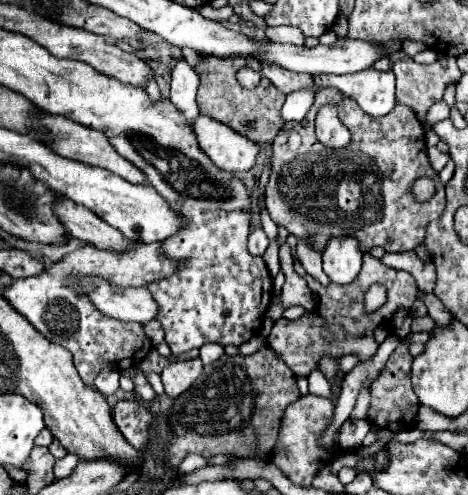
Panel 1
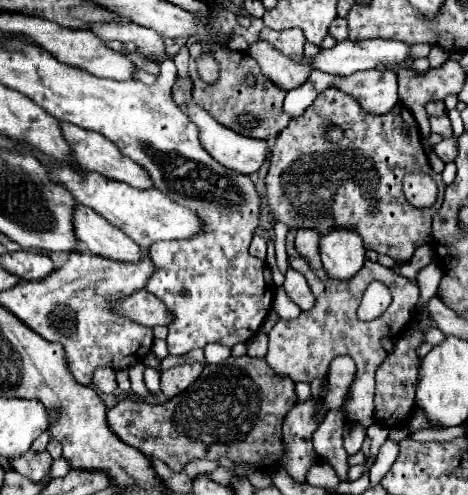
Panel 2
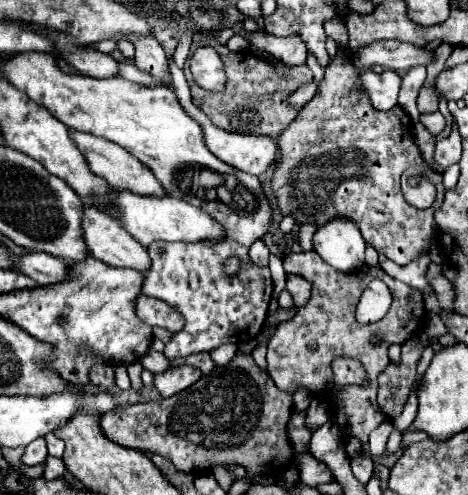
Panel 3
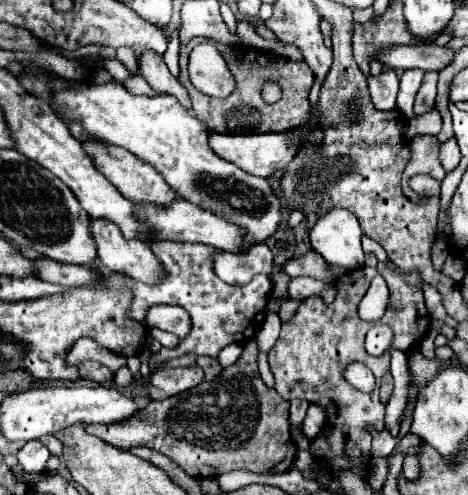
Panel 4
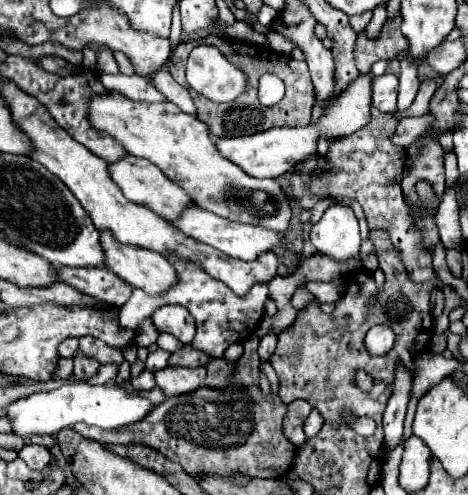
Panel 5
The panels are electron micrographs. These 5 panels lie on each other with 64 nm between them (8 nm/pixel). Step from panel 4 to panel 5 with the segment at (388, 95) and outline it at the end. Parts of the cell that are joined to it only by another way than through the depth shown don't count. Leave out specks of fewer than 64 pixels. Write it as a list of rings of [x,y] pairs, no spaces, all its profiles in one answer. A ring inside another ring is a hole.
[[[394,74],[372,78],[372,104],[380,112],[396,112],[396,96],[398,96],[398,78]]]

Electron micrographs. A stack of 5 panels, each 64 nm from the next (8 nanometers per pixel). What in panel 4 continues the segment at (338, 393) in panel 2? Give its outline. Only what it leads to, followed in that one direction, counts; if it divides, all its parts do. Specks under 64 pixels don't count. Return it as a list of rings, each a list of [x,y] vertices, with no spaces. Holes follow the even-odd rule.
[[[360,362],[348,364],[348,366],[342,370],[342,376],[344,376],[354,388],[358,388],[358,390],[362,390],[362,392],[372,392],[372,390],[374,390],[374,376],[372,376],[372,372],[370,372],[364,364],[360,364]]]

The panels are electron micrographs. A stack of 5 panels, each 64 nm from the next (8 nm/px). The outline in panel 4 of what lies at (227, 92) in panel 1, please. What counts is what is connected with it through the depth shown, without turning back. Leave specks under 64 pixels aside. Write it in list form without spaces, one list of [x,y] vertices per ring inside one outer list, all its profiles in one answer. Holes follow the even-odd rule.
[[[194,38],[188,42],[188,46],[182,48],[180,52],[180,82],[186,86],[192,108],[196,116],[214,132],[222,134],[266,134],[266,132],[286,132],[292,130],[308,120],[310,112],[310,102],[308,102],[308,92],[314,84],[314,74],[308,68],[306,62],[292,62],[284,60],[280,56],[272,56],[268,52],[260,52],[248,46],[220,46],[220,54],[224,56],[230,72],[234,74],[236,80],[236,90],[226,96],[226,98],[212,98],[202,92],[198,92],[190,78],[188,78],[188,54],[192,48],[200,42],[212,42],[206,38]],[[272,60],[272,62],[270,62]],[[272,80],[282,88],[282,98],[276,104],[264,104],[262,100],[262,86]]]

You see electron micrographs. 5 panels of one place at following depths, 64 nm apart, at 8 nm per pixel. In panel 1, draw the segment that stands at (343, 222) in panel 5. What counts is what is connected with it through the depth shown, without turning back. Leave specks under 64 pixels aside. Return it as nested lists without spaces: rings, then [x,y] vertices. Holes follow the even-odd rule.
[[[352,238],[330,240],[322,254],[322,260],[324,272],[336,284],[350,284],[362,268],[362,252]]]

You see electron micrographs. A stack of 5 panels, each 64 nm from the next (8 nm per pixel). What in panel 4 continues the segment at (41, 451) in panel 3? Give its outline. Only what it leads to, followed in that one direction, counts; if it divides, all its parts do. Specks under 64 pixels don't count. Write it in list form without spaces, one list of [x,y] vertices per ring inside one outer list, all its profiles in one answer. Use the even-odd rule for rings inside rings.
[[[34,440],[24,444],[24,448],[16,454],[16,458],[26,472],[42,472],[46,468],[46,460],[50,458],[50,452],[40,440]]]

